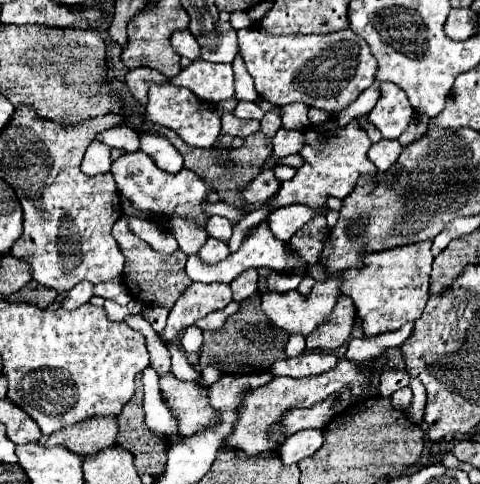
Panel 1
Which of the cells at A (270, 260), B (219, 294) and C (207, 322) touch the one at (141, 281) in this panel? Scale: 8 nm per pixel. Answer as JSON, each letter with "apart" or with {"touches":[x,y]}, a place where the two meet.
{"A":{"touches":[186,271]},"B":{"touches":[180,295]},"C":"apart"}

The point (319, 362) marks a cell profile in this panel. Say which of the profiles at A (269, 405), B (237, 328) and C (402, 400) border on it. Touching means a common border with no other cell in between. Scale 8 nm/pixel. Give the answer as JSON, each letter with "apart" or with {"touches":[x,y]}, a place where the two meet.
{"A":{"touches":[307,376]},"B":{"touches":[274,361]},"C":"apart"}

